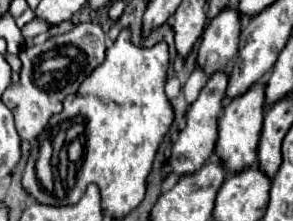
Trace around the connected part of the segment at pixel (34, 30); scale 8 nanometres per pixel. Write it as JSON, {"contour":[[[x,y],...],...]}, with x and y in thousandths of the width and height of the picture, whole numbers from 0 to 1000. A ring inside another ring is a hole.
{"contour":[[[113,86],[113,95],[99,95],[85,122],[72,122],[72,158],[78,158],[85,176],[99,176],[99,167],[119,167],[119,158],[133,158],[133,149],[154,149],[167,122],[174,122],[174,113],[167,113],[167,104],[147,104],[140,86]]]}

